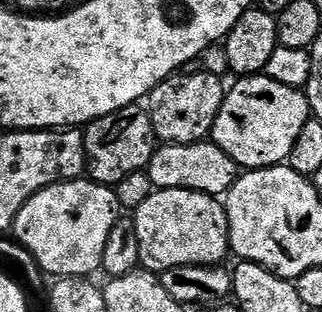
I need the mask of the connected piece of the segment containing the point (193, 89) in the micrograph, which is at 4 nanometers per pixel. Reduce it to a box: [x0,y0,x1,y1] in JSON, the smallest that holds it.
[146,69,226,144]

